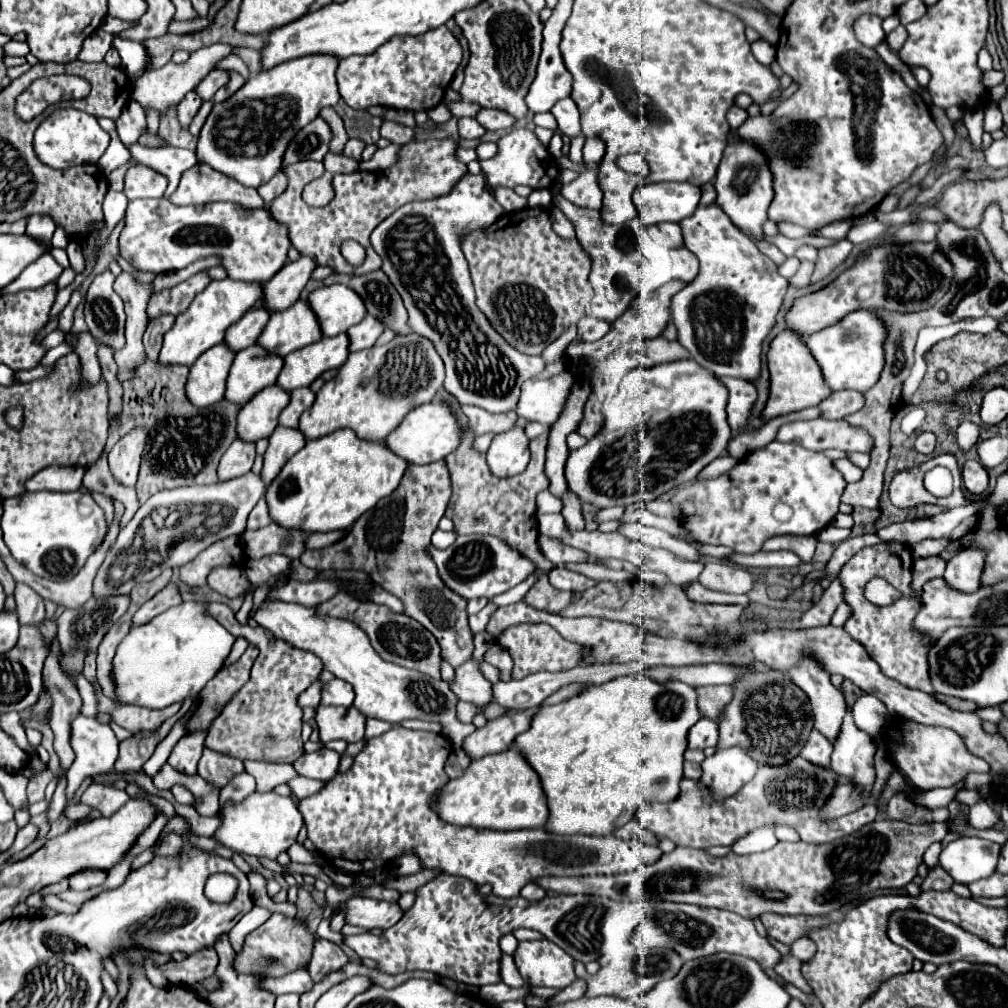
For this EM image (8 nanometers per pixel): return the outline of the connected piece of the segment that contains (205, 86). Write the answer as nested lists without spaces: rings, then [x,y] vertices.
[[[216,69],[216,71],[208,73],[206,79],[204,79],[204,83],[200,83],[200,87],[196,87],[196,89],[200,91],[200,97],[202,97],[204,101],[208,101],[208,99],[212,99],[214,93],[216,93],[220,87],[224,87],[228,81],[230,81],[228,71]]]

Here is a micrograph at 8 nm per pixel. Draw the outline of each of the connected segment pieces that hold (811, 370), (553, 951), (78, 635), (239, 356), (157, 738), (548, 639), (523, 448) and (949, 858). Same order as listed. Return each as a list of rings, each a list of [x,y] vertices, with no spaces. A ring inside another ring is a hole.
[[[786,329],[772,339],[768,365],[770,365],[770,375],[772,375],[772,389],[770,389],[770,399],[766,403],[766,409],[764,409],[766,419],[818,405],[832,393],[824,381],[818,361],[812,357],[810,349],[806,347],[804,337],[792,329]]]
[[[546,939],[520,941],[514,961],[532,987],[564,989],[576,981],[574,959]]]
[[[114,595],[114,597],[106,597],[106,599],[96,599],[90,597],[82,607],[78,609],[66,609],[60,617],[58,617],[58,643],[60,643],[60,669],[62,673],[76,681],[78,673],[84,667],[84,657],[88,653],[96,653],[98,645],[102,643],[104,635],[108,633],[108,629],[120,621],[120,617],[126,613],[130,605],[130,595]]]
[[[250,345],[236,353],[226,383],[226,399],[232,403],[248,403],[258,391],[276,383],[284,359],[260,345]]]
[[[190,698],[182,702],[178,713],[167,719],[157,730],[138,731],[130,739],[120,741],[120,755],[114,763],[114,771],[126,773],[126,771],[140,771],[142,765],[152,757],[154,747],[158,745],[170,732],[174,723],[182,717],[191,707],[193,700]]]
[[[540,623],[540,625],[518,625],[512,627],[510,631],[504,631],[504,635],[498,639],[498,643],[508,649],[510,657],[514,659],[514,669],[512,669],[512,679],[524,679],[530,673],[538,673],[538,671],[566,671],[576,667],[576,659],[580,659],[580,651],[576,651],[576,647],[572,647],[572,643],[564,641],[556,631],[552,631],[552,627]]]
[[[514,425],[512,429],[498,433],[492,439],[492,445],[488,449],[488,465],[494,475],[500,477],[512,477],[526,469],[530,461],[528,451],[528,437],[522,427]]]
[[[960,837],[950,841],[940,853],[940,867],[944,867],[956,883],[972,883],[992,875],[996,869],[996,859],[1000,855],[1000,845],[978,839],[978,837]]]

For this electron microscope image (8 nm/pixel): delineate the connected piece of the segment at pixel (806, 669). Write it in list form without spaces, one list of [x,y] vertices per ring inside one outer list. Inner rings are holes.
[[[806,657],[790,667],[788,675],[810,697],[814,727],[830,741],[836,741],[840,723],[846,715],[846,701],[844,695],[832,687],[828,671],[824,671],[824,667],[814,659]]]

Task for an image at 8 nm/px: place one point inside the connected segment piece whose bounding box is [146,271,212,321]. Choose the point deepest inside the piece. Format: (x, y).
(177, 299)

